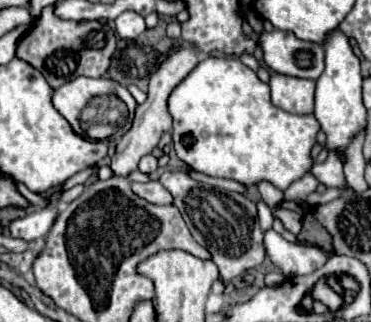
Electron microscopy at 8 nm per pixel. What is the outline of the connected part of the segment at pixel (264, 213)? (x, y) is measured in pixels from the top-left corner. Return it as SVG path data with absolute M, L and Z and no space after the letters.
M259 199L259 201L255 201L257 203L257 211L259 211L259 224L263 231L267 231L267 229L271 229L271 223L273 223L273 213L271 213L271 209L269 209L269 205L263 201L263 199Z

